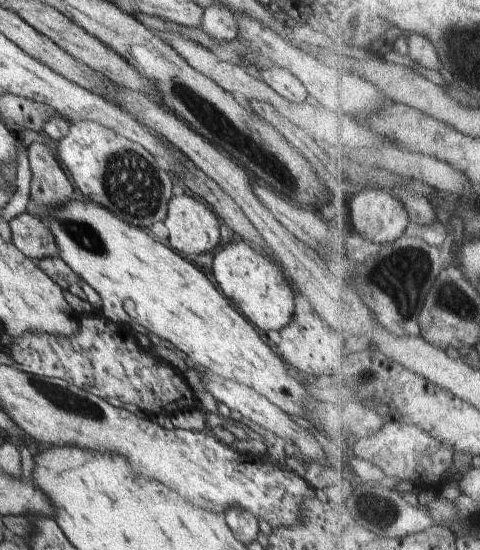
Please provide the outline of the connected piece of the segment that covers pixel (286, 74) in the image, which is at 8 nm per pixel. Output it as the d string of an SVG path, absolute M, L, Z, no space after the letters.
M280 66L269 69L260 69L266 84L275 90L280 96L290 102L304 102L306 100L306 88L290 71Z

